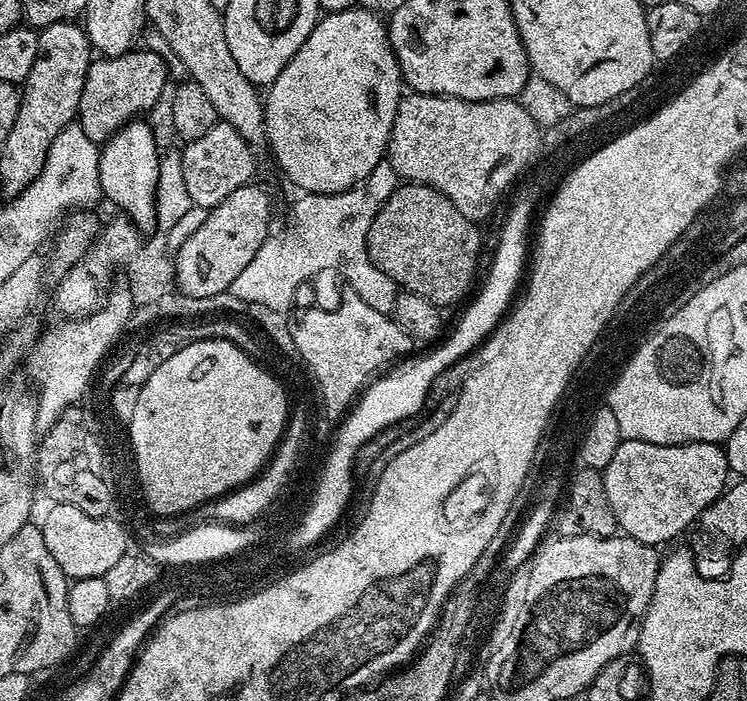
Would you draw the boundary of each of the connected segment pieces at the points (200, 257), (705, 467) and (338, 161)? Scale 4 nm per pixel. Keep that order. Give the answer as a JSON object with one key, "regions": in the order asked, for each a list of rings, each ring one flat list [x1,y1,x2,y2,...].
{"regions":[[[256,182,244,184,230,194,217,208,207,213,202,226,175,249,174,263,178,266,180,284,196,296,219,292,232,277,238,278,246,270,250,258,258,254,264,241,269,239,268,223,272,220,272,202,268,192]],[[622,442,602,470,604,494,614,512,617,529,643,544,661,546,703,517,729,483,728,453,721,445,704,442,651,444]],[[363,6,321,15,298,54,286,62,276,81,267,85,263,97,267,147,272,148,281,170,301,188,301,193,329,196,344,192,367,178,370,170,385,159,401,95,400,67,388,46,385,21]]]}

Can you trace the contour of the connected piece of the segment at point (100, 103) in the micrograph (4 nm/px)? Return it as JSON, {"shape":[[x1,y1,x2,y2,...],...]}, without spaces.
{"shape":[[131,50,122,56,93,59,82,86,82,101,86,102,88,120,92,123,92,128,90,126,87,129,89,138,95,142,107,140,133,114,150,111,159,102,163,92,164,60,156,52]]}

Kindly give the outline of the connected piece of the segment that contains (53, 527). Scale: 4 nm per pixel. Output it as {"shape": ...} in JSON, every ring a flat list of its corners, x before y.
{"shape":[[53,503,51,507,44,516,44,524,39,525,46,542,48,560,56,563,72,580,104,577,110,566,122,558,124,533,127,530,118,521,84,513,76,504]]}

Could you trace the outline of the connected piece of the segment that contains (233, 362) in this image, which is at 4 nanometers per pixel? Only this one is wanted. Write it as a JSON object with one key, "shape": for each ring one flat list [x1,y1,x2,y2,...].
{"shape":[[217,340,210,344,198,343,195,346,186,346,178,354,172,354,161,365,153,367,148,374,149,376,144,380,144,385,139,385,138,402,132,411,131,420,127,421,126,436,131,445,134,446,137,456,140,456,142,486,148,488,150,502,162,506,162,516,176,516,182,511,188,511,189,508,192,508,191,510,199,509,203,501,219,500,220,497,235,492,236,489,263,472,270,459,269,453,281,440,279,436,275,435,278,430,276,423,282,418,282,403,286,398,278,385,277,377,267,367,261,366,236,344,232,344,228,340]]}

